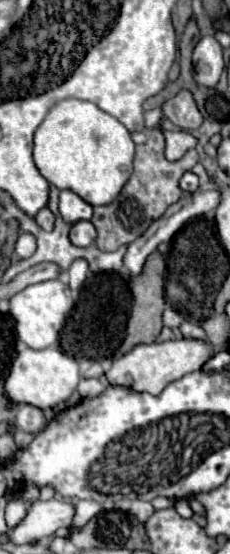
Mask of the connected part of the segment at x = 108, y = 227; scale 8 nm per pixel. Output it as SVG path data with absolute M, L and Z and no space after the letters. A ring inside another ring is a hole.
M152 129L148 141L136 147L134 171L130 181L124 185L120 195L104 207L94 207L92 225L96 227L96 245L102 251L114 251L122 245L130 245L136 241L164 211L182 197L182 189L178 187L180 177L190 171L198 163L196 149L190 149L180 161L166 161L164 157L164 135L160 129Z

